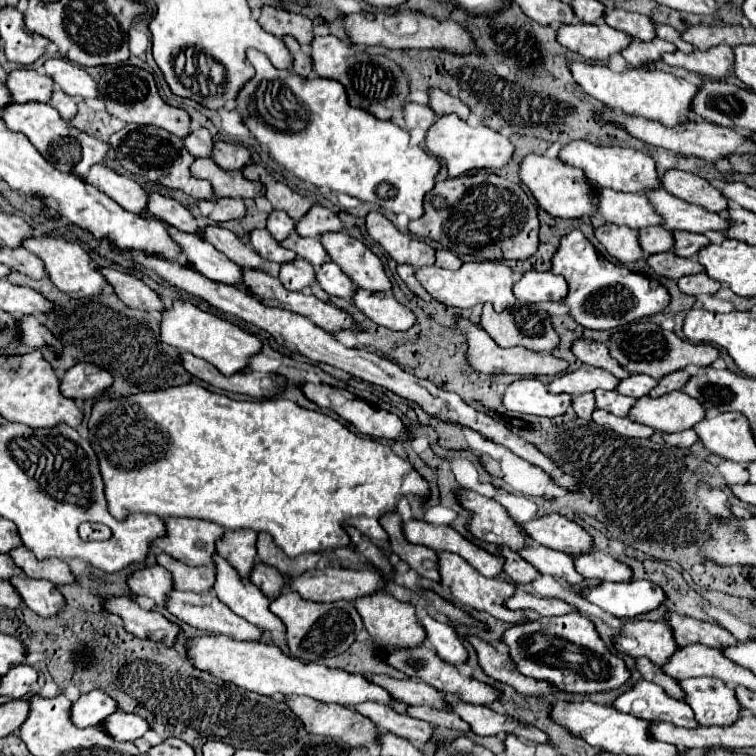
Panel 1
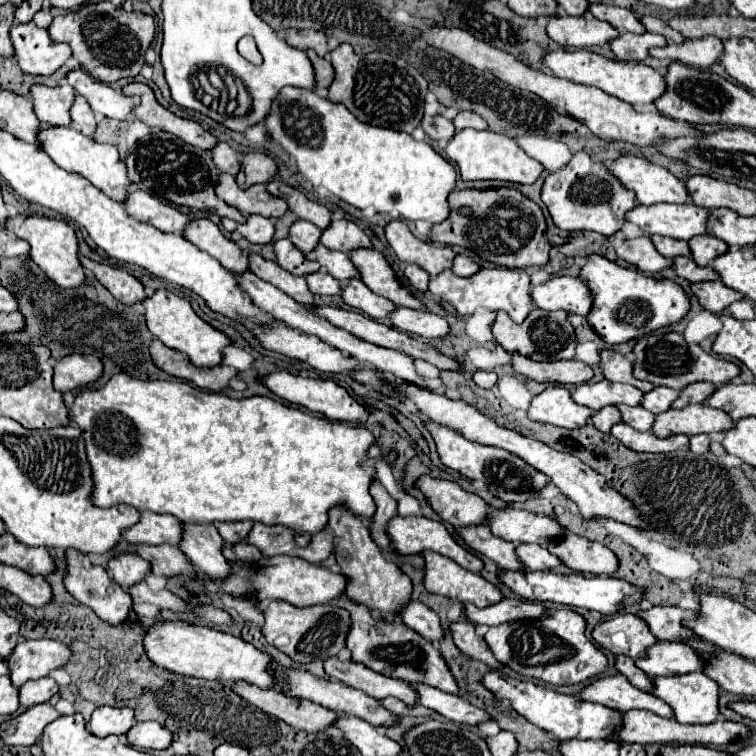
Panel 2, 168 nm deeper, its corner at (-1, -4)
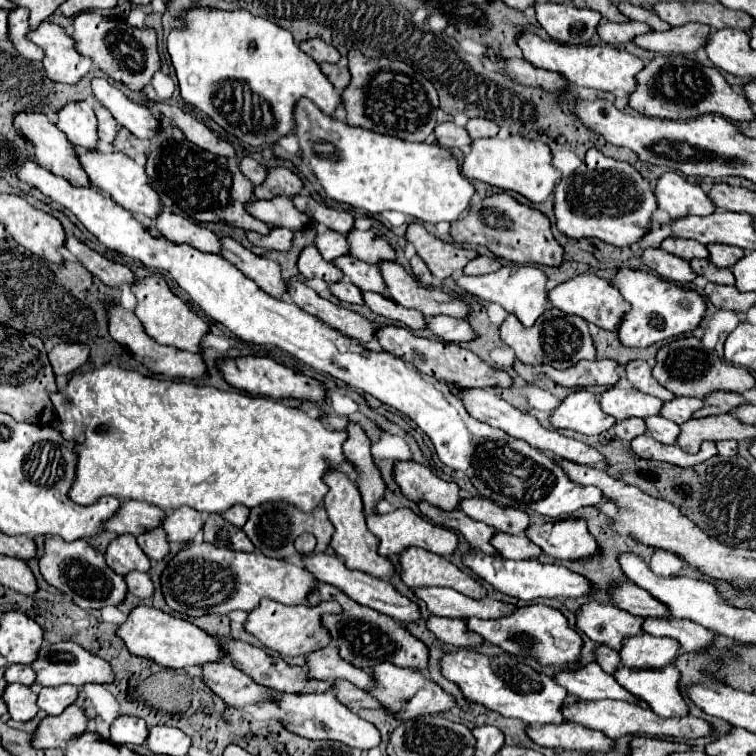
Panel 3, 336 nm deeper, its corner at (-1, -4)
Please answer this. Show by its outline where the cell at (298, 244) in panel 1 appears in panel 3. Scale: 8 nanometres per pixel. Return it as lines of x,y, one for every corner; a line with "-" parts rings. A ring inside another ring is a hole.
341,255
331,263
335,263
345,273
345,277
349,277
349,281
357,285
361,291
375,291
375,293
385,291
377,265
369,265
365,261
353,259
351,255

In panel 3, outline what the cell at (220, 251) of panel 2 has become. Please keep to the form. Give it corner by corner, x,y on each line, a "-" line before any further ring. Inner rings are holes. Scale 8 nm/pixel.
221,237
221,253
223,259
233,263
243,275
253,279
257,287
261,287
265,293
273,297
281,297
285,293
283,287
283,275
275,261
263,259
249,249
245,249
241,243
237,243
233,237

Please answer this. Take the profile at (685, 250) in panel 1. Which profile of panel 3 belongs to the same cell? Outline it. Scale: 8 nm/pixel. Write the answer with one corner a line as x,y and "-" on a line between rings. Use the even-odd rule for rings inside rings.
721,243
707,245
707,251
709,251
709,261
715,267
731,267
731,263
735,263
735,259
743,257
743,249
731,247
731,245
721,245

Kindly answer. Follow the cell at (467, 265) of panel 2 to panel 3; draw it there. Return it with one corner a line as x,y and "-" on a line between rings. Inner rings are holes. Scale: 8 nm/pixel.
475,257
473,261
469,261
463,269
465,275
485,275
485,273
493,273
501,267
501,263
497,259
489,259
489,257

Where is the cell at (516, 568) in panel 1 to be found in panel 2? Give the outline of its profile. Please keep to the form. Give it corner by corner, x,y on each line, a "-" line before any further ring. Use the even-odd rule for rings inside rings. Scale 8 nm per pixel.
487,525
463,527
463,529
457,529
457,533
471,549
475,549
477,553
483,553
485,557
495,561
499,565
499,569
523,571
523,565
519,563
517,555
515,555
515,545
493,535

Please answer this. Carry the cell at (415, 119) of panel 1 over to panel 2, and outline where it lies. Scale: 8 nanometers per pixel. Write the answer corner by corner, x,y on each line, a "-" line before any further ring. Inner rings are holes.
425,115
421,127
425,129
425,133
427,133
429,139
439,141
439,143
447,143
447,141
451,141
453,135
455,135
455,131
457,131
455,125
453,125
451,121
447,121
445,117
441,117
441,115
437,115
437,117
429,117
429,115

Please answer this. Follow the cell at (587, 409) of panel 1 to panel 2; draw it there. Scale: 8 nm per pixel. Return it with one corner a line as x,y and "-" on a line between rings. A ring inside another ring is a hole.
605,407
601,411
597,411
593,417
591,417
593,425
603,431
603,433
611,433
611,427
615,423
621,423
621,415
619,415
619,409
617,407

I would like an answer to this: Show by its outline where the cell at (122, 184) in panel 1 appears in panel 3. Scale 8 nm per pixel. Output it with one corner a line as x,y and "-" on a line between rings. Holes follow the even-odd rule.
161,211
153,219
153,227
171,241
187,243
187,245
193,245
207,253
219,253
219,237
187,217
181,217
181,215
175,215
169,211

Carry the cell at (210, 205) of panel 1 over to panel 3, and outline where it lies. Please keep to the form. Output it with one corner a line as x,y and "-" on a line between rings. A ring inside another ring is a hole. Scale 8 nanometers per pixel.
271,227
267,235
251,233
251,231
247,231
245,235
253,245
263,247
263,249
277,249
277,251
289,249
291,247
291,237
293,237
293,233
285,227

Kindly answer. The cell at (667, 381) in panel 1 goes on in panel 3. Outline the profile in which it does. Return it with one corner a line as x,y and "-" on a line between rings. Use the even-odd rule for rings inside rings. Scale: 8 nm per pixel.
713,391
703,399
703,407
695,411
695,417
707,417
707,415
721,415
731,411
731,407
747,403
739,393
729,393
729,391

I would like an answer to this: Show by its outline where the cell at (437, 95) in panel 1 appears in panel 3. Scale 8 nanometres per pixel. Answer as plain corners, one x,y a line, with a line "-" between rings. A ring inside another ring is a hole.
483,117
469,119
467,125
465,125
465,129
469,131
471,139
477,139
477,137
495,137
497,131
499,131
499,127
495,123
491,123
491,121
483,119

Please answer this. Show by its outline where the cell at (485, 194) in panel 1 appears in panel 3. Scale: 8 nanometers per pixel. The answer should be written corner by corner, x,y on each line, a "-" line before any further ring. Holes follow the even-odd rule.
507,193
491,195
479,203
471,203
469,211
451,223
449,229
455,243
473,243
487,247
495,257
507,259
513,263
531,263
531,265
551,265
557,267
563,263
563,247
551,235
549,219
535,207
523,205

